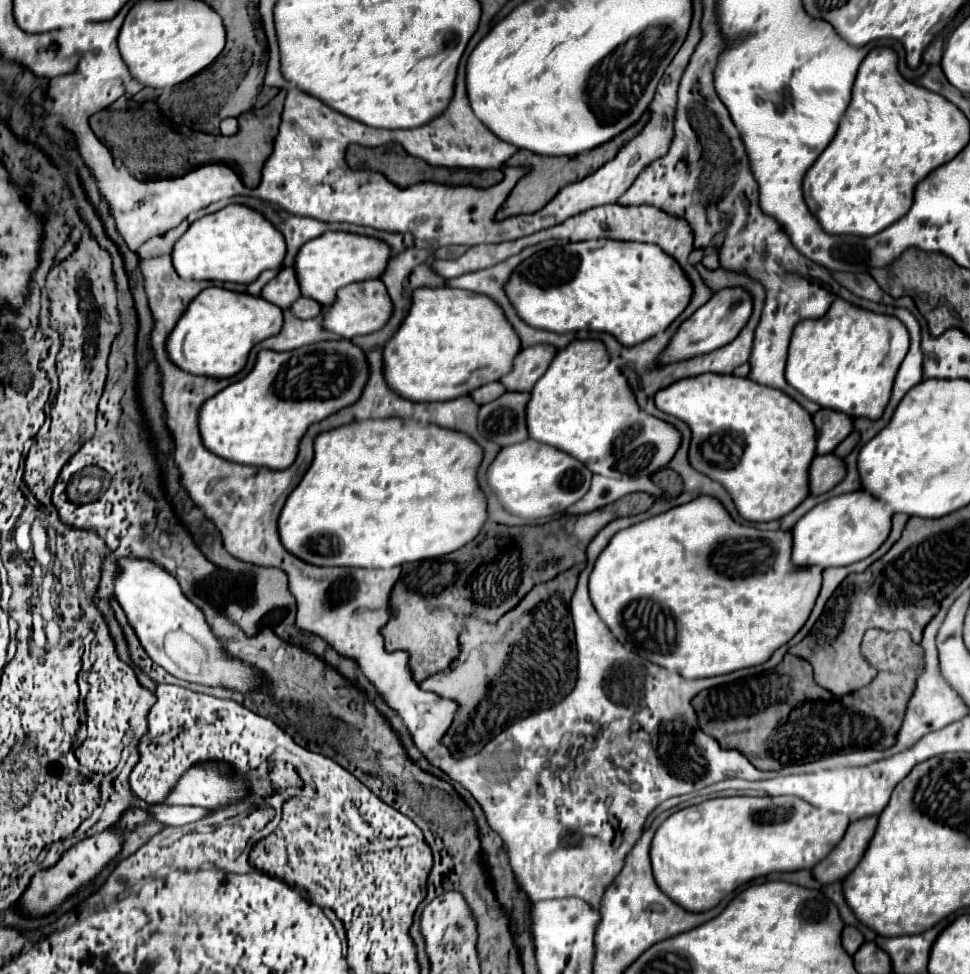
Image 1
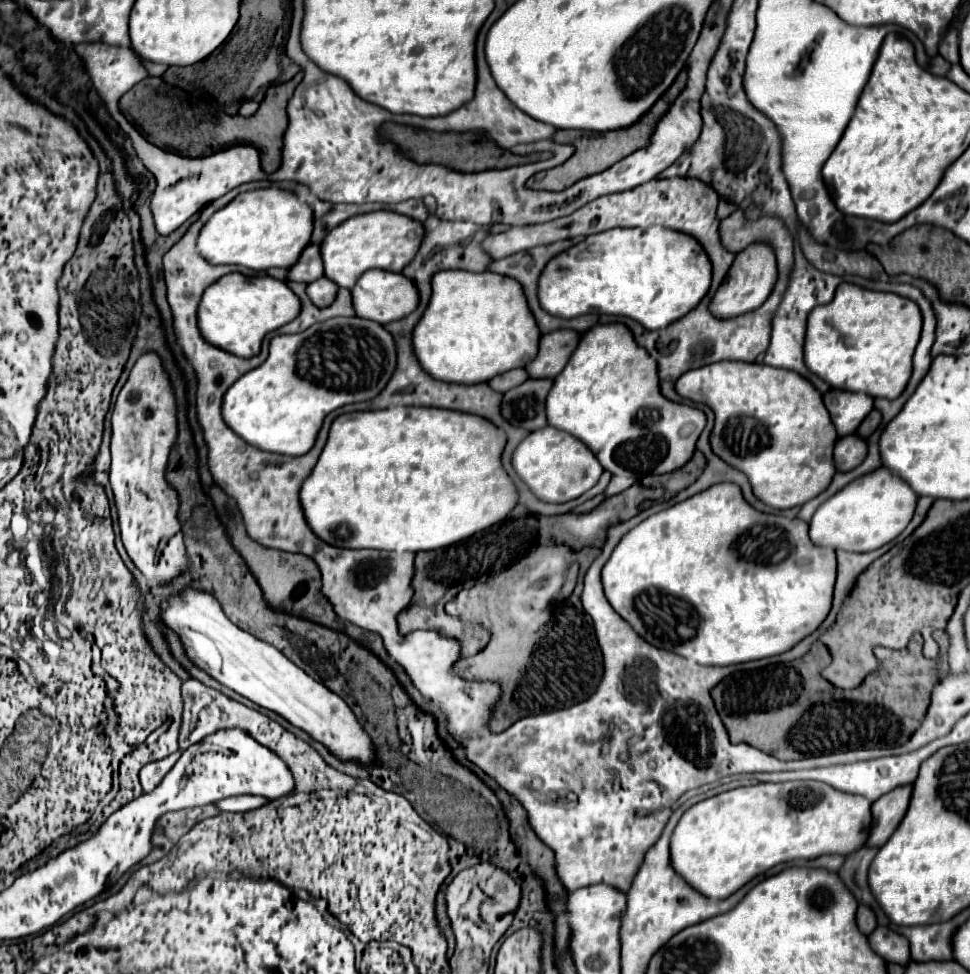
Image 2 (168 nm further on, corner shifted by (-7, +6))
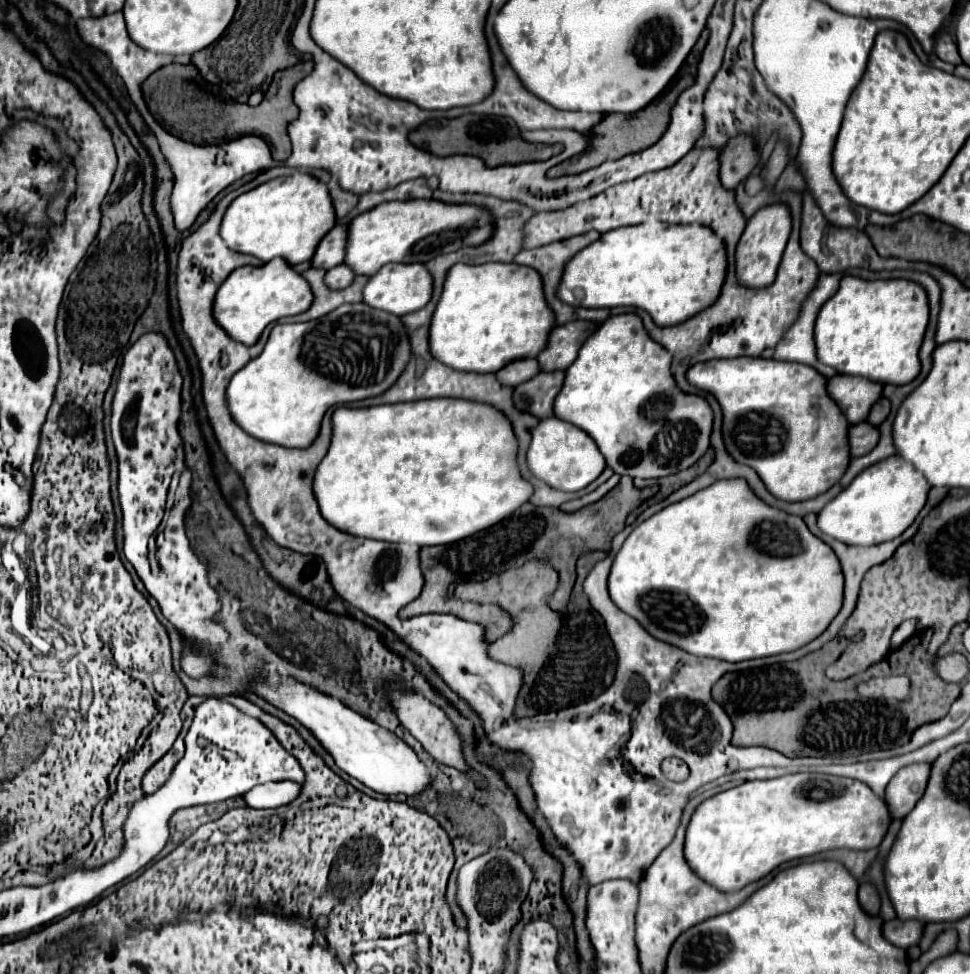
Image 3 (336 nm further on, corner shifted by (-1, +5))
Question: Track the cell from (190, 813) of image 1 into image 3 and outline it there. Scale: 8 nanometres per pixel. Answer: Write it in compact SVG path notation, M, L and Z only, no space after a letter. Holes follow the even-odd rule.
M293 780L267 782L249 790L249 794L245 794L245 802L251 808L279 808L293 802L301 794L301 788L303 784Z

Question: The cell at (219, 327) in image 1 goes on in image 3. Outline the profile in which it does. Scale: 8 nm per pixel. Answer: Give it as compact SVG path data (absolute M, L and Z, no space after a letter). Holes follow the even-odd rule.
M273 258L263 266L241 266L233 270L219 288L213 310L223 330L227 330L239 342L253 346L267 324L285 316L301 314L309 310L311 304L313 292L309 282L299 272L295 272L293 266L285 262L285 258Z

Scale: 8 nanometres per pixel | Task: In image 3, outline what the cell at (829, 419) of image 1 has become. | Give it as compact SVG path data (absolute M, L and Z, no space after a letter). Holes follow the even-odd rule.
M837 374L829 378L827 390L831 398L843 408L847 420L857 424L869 416L871 406L881 398L883 384L851 374Z

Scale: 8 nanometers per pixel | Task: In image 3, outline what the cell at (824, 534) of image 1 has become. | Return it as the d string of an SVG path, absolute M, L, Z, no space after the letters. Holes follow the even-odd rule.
M893 454L869 470L863 470L839 496L835 496L821 512L817 526L831 538L849 546L873 546L901 536L917 518L927 502L931 484L911 462Z

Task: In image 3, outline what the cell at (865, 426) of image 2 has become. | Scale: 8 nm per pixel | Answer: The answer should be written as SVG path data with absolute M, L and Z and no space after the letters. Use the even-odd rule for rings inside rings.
M881 398L873 408L871 408L871 414L869 414L869 422L873 422L873 424L881 424L885 418L887 418L887 414L891 412L891 402L887 400L887 398Z

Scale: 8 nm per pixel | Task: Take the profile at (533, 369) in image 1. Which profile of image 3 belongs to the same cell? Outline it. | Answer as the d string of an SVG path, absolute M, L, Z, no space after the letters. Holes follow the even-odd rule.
M575 320L563 326L555 326L549 336L547 348L537 356L537 360L541 362L541 368L545 372L567 370L575 362L583 342L597 328L599 328L597 322L585 322L585 320Z

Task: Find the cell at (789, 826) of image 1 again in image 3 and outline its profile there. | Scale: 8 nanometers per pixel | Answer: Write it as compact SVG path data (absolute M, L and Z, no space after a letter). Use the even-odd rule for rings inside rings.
M799 772L771 780L749 780L705 800L693 814L685 858L711 886L737 892L765 878L783 862L813 856L825 850L877 848L891 824L891 814L865 782Z

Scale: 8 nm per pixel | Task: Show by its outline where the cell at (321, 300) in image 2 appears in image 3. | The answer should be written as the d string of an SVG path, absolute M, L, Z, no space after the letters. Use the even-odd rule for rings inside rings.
M347 264L335 266L335 268L329 270L327 276L325 276L325 282L327 282L327 286L329 286L331 290L347 288L353 280L355 280L355 272L353 272L353 268L347 266Z

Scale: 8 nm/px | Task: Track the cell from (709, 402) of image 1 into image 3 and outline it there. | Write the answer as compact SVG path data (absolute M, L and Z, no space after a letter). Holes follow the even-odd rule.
M739 356L689 368L687 380L713 392L723 408L723 440L729 454L757 470L769 492L785 502L815 498L835 486L851 460L849 422L827 394L827 378L799 362Z

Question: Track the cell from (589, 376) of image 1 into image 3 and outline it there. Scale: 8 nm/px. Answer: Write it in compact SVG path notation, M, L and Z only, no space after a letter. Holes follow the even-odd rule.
M619 314L599 326L583 344L577 360L565 370L563 392L555 398L555 416L583 428L595 438L607 466L621 476L663 478L693 466L709 448L713 430L713 408L703 396L679 392L673 372L673 356L645 330L637 314Z

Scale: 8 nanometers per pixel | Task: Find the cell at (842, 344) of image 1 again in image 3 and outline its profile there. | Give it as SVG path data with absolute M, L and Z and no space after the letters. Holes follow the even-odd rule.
M845 276L839 292L825 302L815 324L817 358L833 366L839 374L865 376L883 384L909 384L919 372L919 348L929 324L929 300L921 284L911 280L863 280L857 276Z

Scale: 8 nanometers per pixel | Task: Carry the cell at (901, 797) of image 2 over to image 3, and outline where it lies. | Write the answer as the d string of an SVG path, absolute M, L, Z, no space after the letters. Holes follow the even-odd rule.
M919 762L901 768L887 786L887 804L893 818L903 818L913 810L919 798L925 794L925 786L931 774L931 764Z

